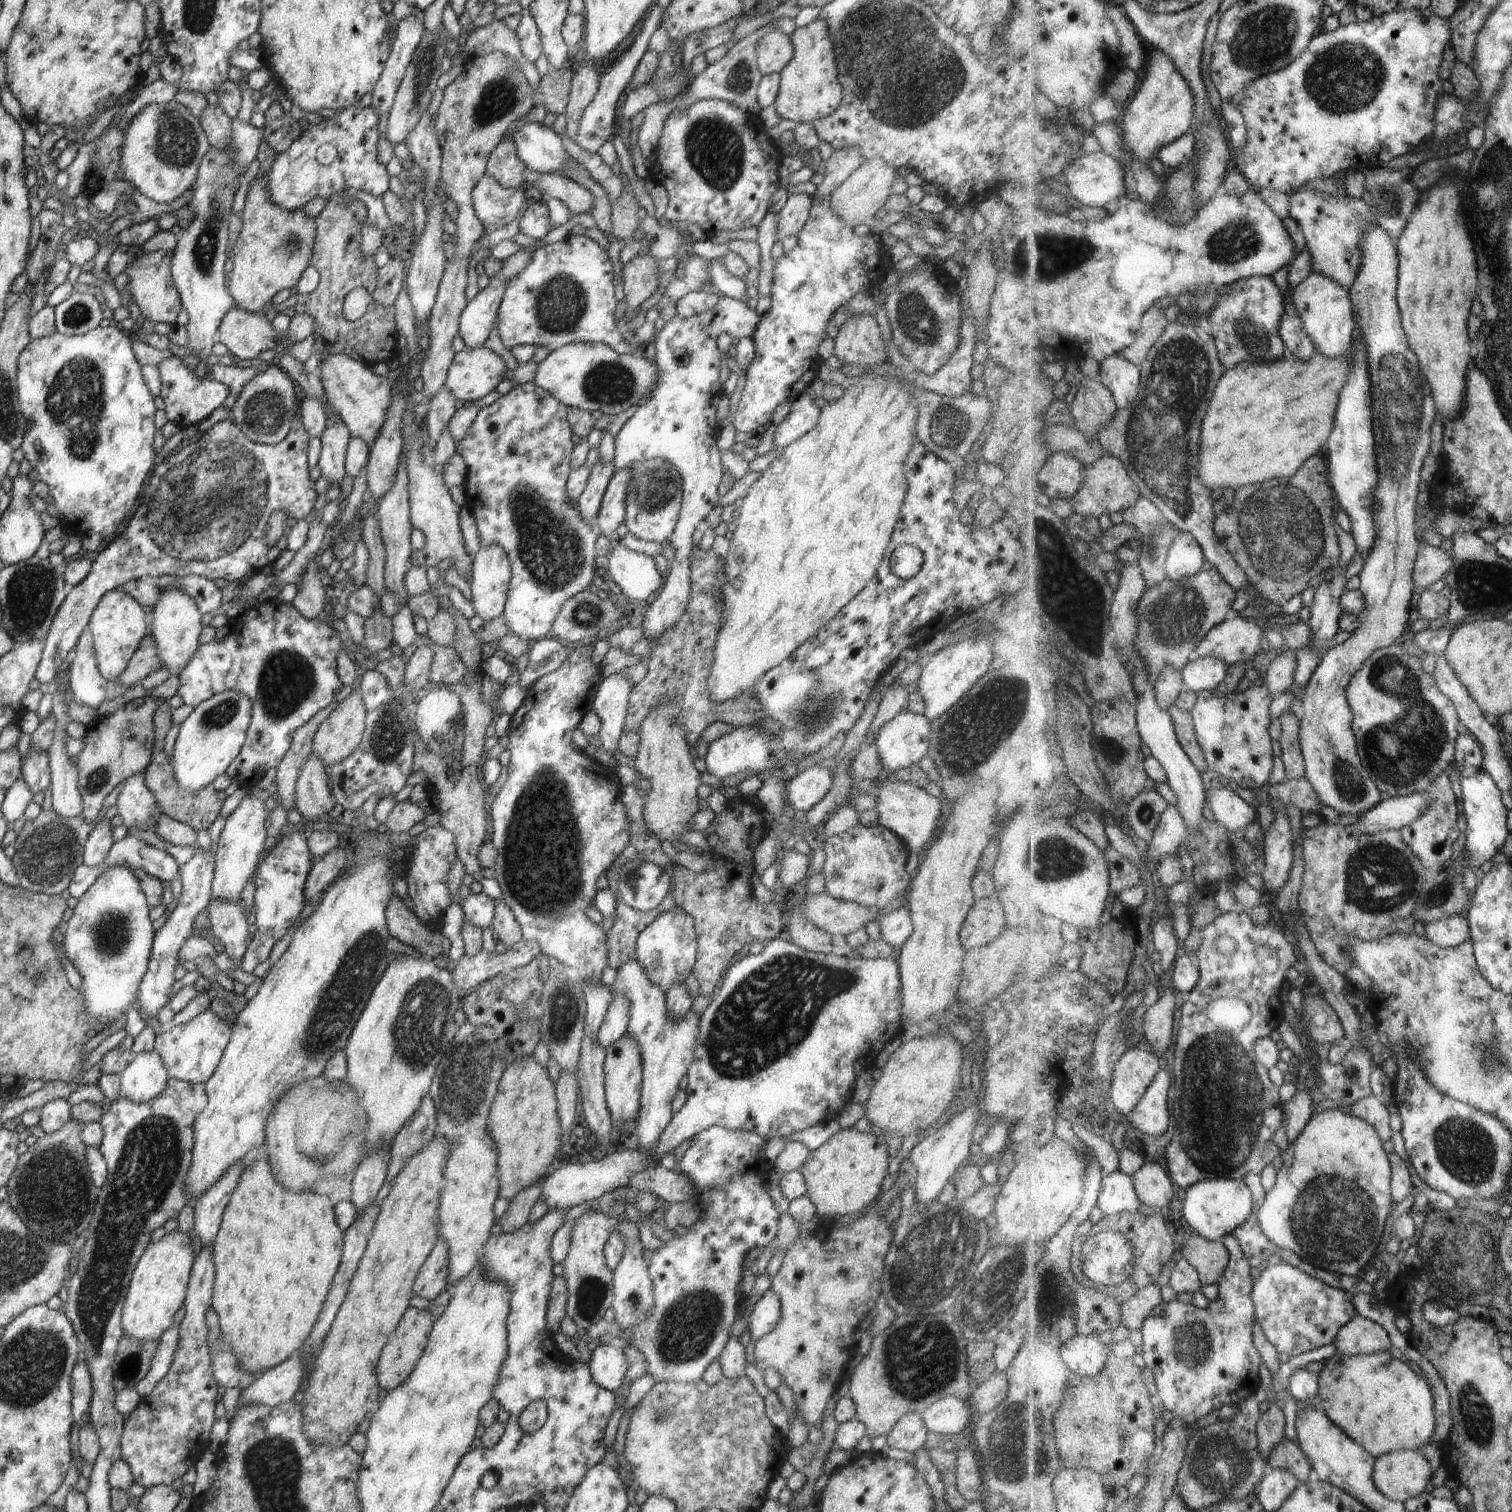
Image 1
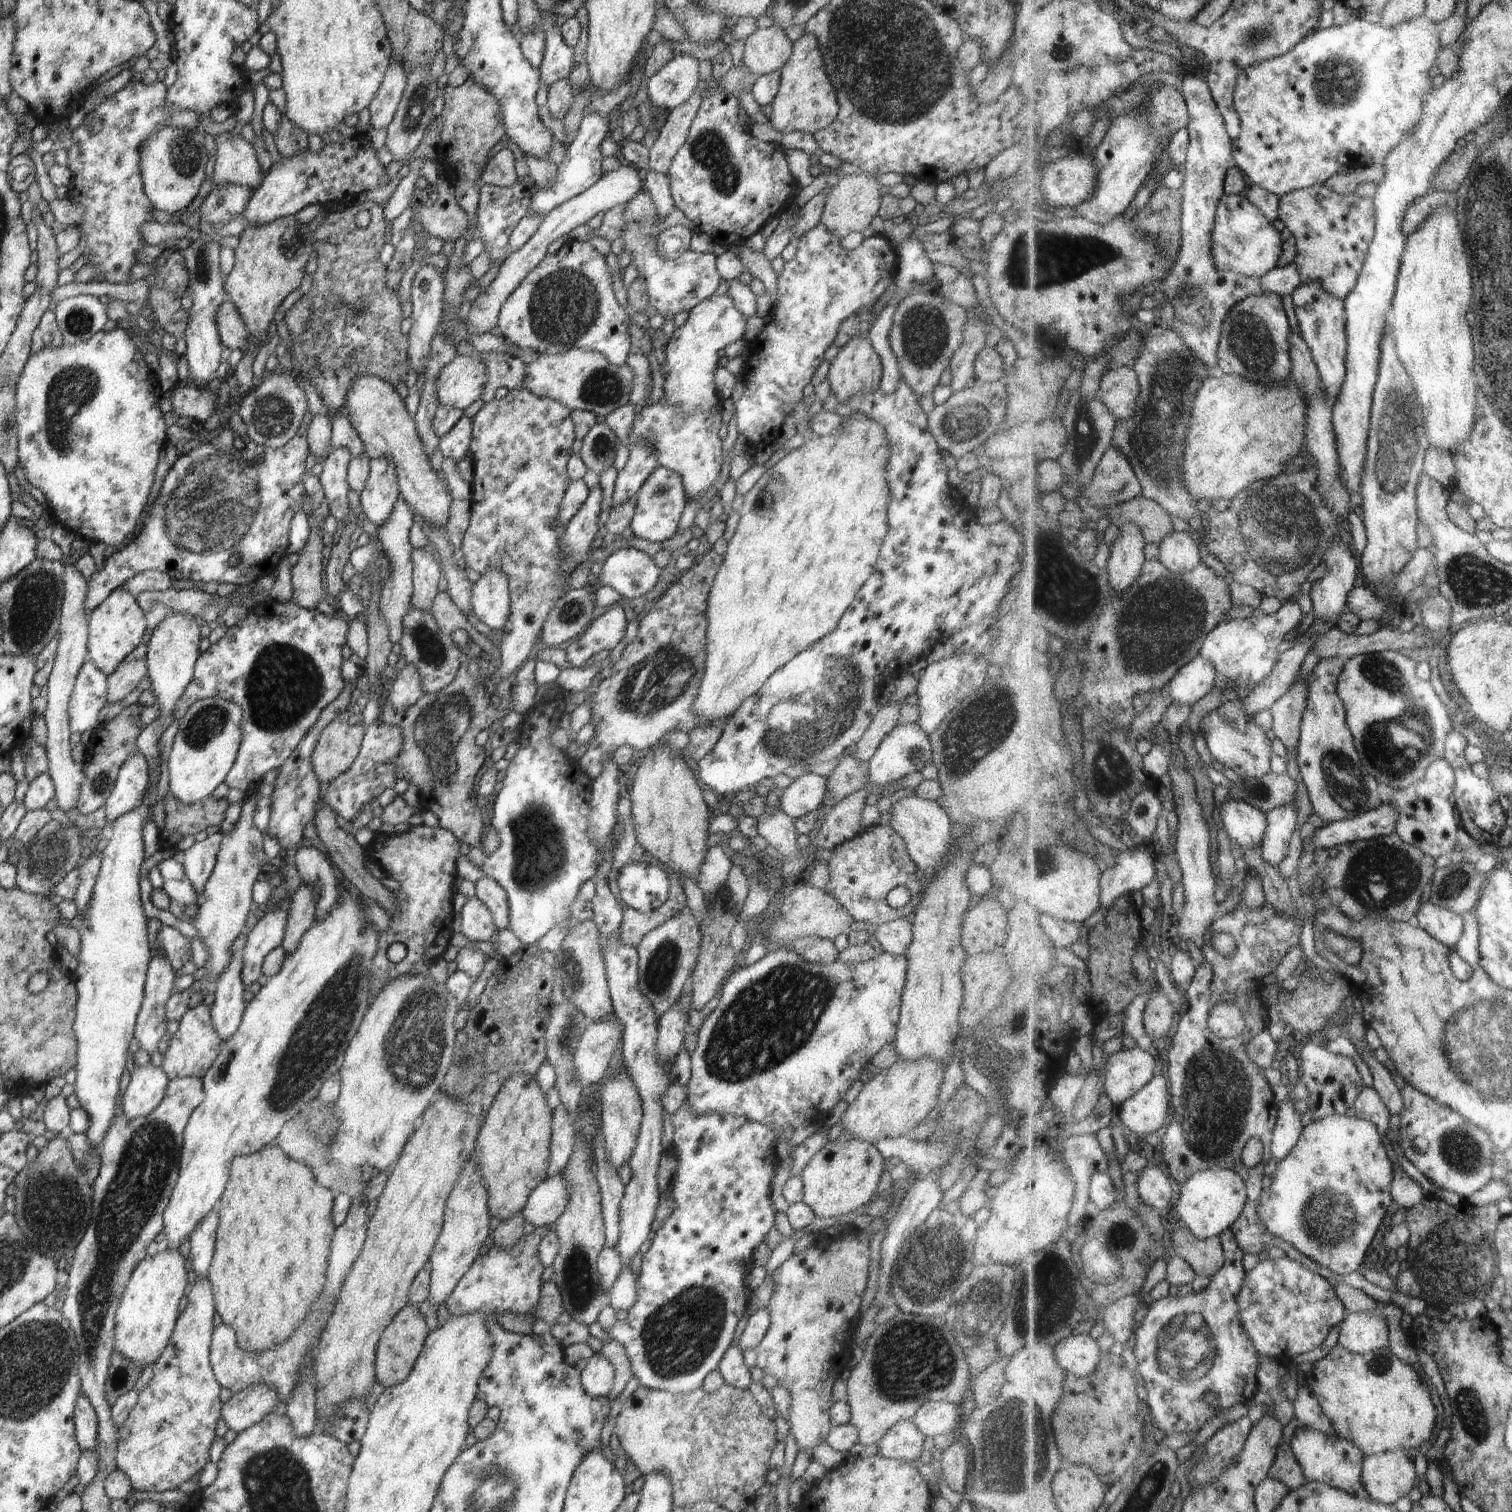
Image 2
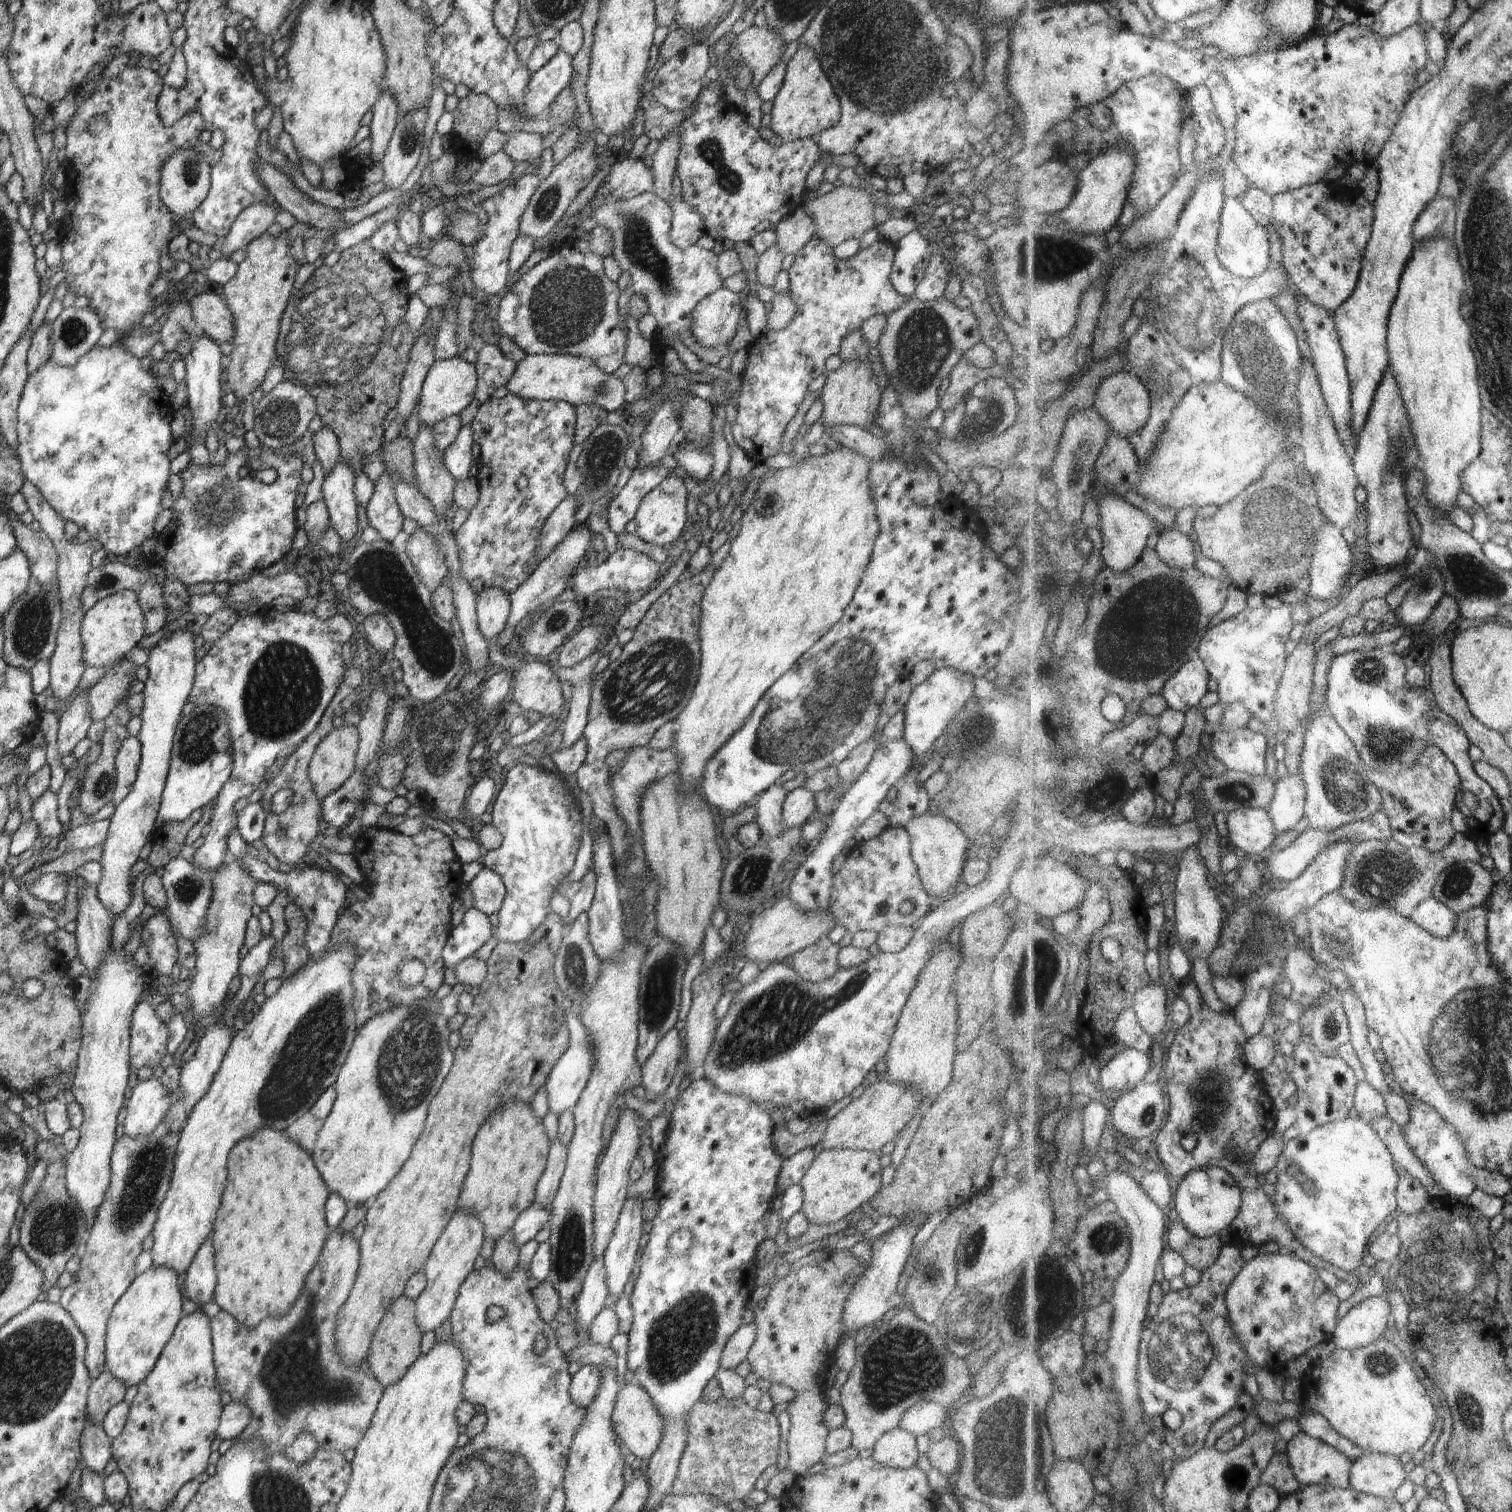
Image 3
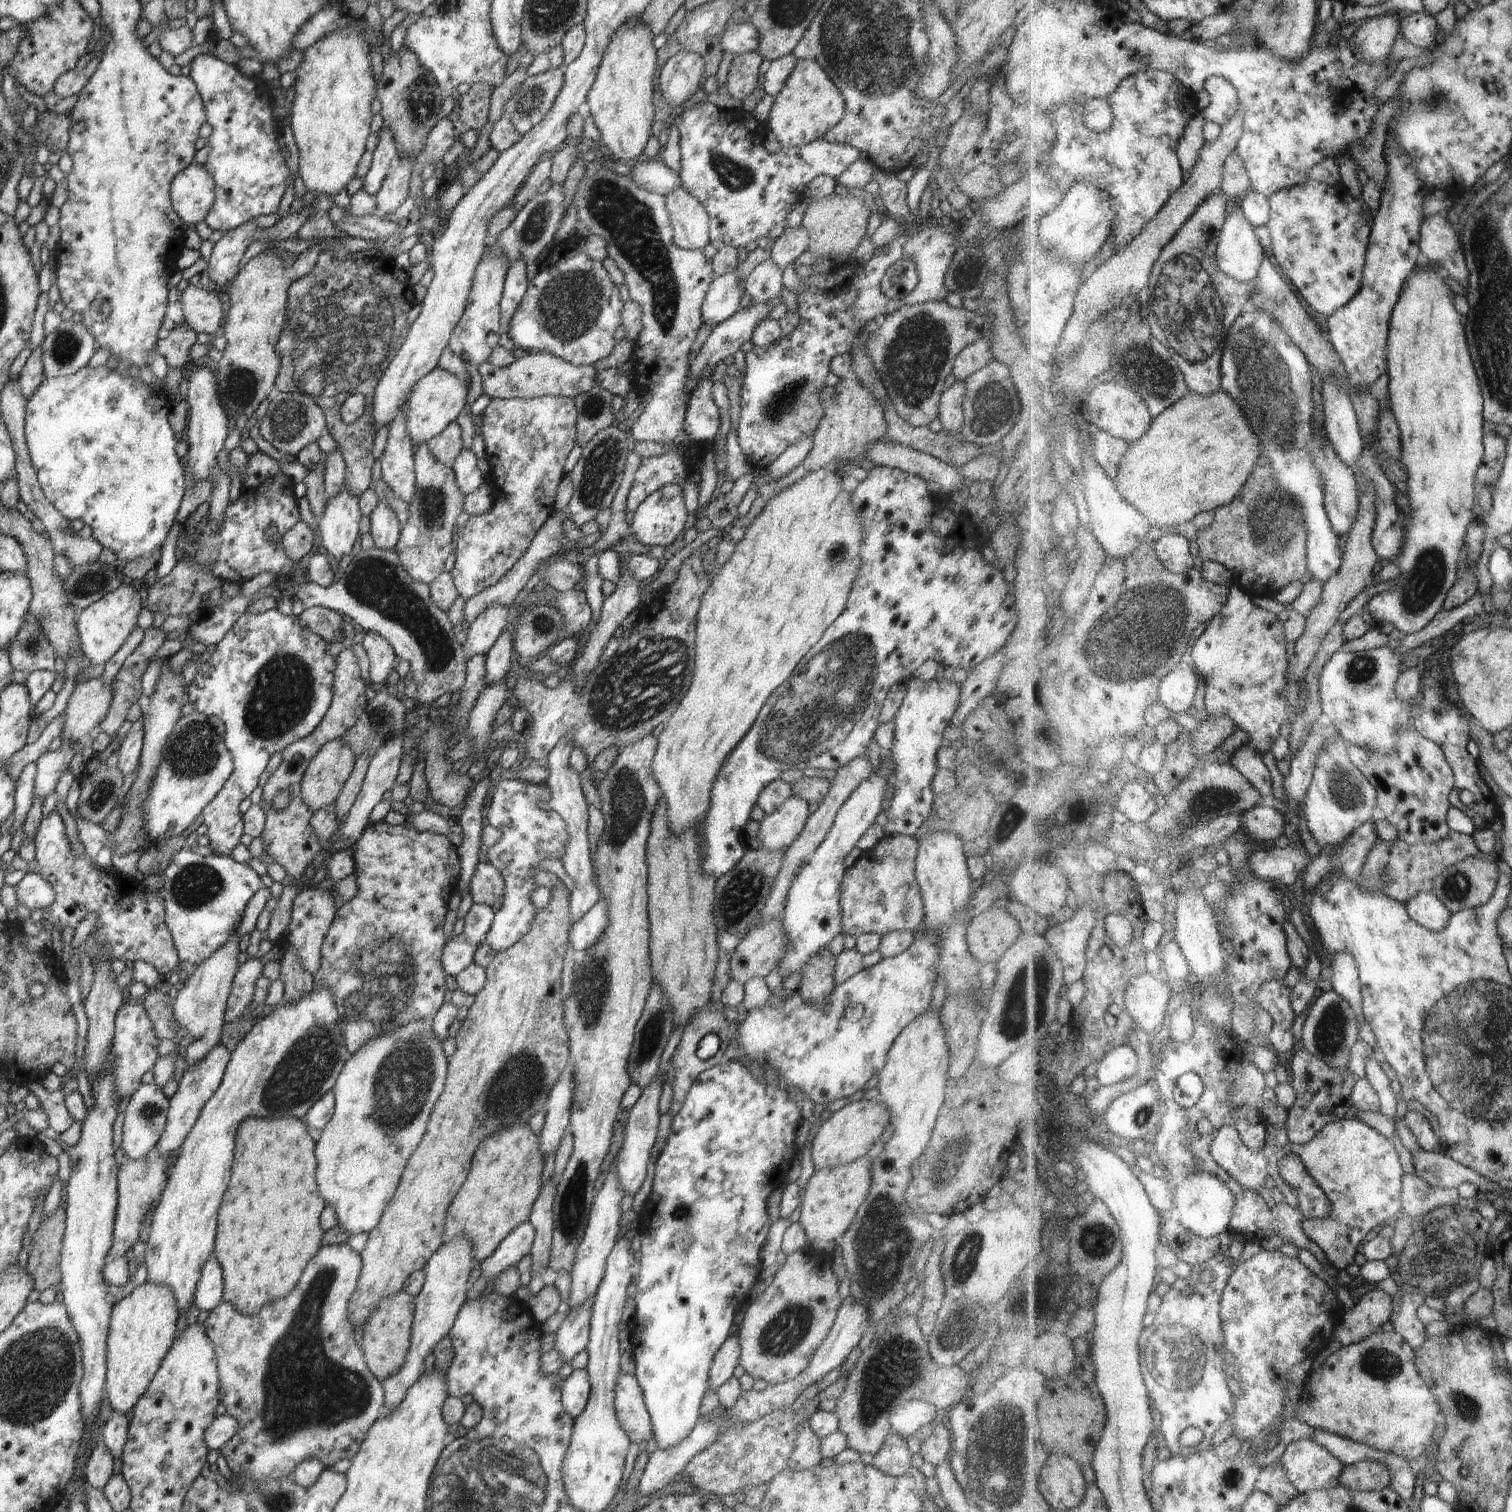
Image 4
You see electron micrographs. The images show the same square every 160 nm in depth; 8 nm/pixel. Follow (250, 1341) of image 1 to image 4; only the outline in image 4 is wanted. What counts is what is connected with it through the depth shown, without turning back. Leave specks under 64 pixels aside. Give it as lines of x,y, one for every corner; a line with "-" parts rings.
246,1118
238,1126
235,1142
232,1178
218,1210
213,1254
224,1276
223,1300
236,1306
240,1314
256,1316
266,1302
288,1296
308,1262
319,1252
324,1234
320,1227
320,1212
324,1210
326,1202
318,1196
318,1186
314,1180
316,1142
312,1140
302,1119

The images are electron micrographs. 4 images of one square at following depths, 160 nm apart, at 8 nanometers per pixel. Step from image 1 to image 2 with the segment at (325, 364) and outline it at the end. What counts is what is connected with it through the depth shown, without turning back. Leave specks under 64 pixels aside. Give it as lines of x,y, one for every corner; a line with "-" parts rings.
358,375
346,390
345,410
352,428
362,441
365,454
371,459
386,457
392,461
398,477
400,495
409,504
416,522
444,527
453,501
444,478
432,468
415,420
395,388
376,375

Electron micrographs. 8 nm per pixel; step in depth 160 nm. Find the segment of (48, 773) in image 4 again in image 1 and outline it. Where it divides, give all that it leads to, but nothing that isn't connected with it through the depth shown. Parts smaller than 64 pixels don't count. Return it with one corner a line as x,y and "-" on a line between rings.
88,627
76,643
75,657
69,668
69,689
74,694
73,700
97,710
105,700
107,680
98,670
93,636

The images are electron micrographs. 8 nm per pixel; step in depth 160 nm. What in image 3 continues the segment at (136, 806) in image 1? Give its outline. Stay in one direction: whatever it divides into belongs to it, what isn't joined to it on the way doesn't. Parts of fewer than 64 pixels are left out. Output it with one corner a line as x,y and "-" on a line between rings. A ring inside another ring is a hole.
129,735
123,740
122,747
118,750
115,759
116,786
111,802
114,806
118,807
118,804
128,796
132,784
135,784
140,760
140,742
137,738
-
109,820
85,824
78,828
70,828
61,836
62,843
60,850
71,848
70,852
84,848
96,847
104,844
109,832

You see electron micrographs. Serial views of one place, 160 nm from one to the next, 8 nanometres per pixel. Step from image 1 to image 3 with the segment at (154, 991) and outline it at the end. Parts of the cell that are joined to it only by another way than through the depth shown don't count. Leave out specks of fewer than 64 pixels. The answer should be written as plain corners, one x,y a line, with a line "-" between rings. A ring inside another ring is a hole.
264,605
256,614
238,617
206,656
197,662
188,702
195,706
212,704
226,712
233,761
230,779
216,796
210,811
211,830
194,856
194,864
202,870
218,869
229,859
228,834
238,828
238,816
234,812
236,802
244,797
248,799
258,789
266,770
278,757
287,758
296,752
298,746
318,727
344,678
346,666
342,658
342,647
353,639
356,631
344,615
336,614
328,620
320,620
312,613
303,614
294,608
282,613
270,605
-
141,1001
130,1022
130,1070
161,1066
162,1058
167,1054
169,1029
155,1014
154,1007

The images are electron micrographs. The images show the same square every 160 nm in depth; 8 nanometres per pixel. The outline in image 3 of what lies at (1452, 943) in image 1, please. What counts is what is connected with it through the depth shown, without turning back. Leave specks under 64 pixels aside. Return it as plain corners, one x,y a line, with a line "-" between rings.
1435,897
1422,902
1414,914
1412,919
1426,928
1432,934
1441,938
1450,938
1456,934
1458,924
1460,924
1460,915
1451,910
1446,904
1440,902

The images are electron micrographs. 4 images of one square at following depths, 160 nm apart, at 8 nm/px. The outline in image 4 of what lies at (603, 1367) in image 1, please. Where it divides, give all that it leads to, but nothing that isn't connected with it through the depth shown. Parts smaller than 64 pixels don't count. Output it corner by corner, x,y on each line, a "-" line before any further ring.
585,1369
574,1370
563,1382
561,1389
562,1406
573,1419
584,1412
592,1386
588,1372

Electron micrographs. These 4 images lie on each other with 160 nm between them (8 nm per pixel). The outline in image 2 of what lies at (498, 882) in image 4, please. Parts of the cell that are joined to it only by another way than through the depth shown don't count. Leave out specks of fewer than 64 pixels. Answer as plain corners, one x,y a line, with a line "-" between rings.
484,877
475,882
475,896
478,897
491,912
493,923
498,930
509,928
509,904
506,891
493,878

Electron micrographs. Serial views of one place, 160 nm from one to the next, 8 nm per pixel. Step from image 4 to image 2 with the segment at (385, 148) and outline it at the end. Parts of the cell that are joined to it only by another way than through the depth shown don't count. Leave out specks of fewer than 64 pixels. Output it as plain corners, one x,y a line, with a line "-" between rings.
392,60
386,69
384,78
368,105
372,128
385,129
393,121
406,86
407,73
400,61
394,63

